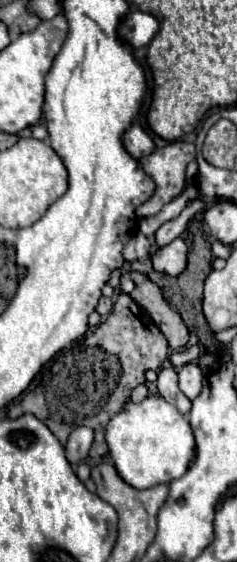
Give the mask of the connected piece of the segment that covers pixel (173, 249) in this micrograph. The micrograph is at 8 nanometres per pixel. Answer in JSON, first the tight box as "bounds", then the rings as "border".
{"bounds":[152,238,188,276],"border":[[[176,238],[168,246],[158,248],[158,252],[152,256],[154,270],[168,276],[178,276],[186,268],[186,254],[188,254],[186,242],[182,238]]]}

